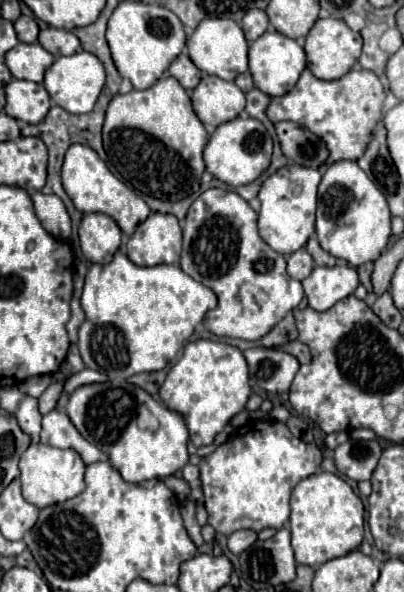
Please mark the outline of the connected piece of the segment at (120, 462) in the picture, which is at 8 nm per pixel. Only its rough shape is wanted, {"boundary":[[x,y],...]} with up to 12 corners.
{"boundary":[[126,380],[76,388],[66,414],[126,482],[188,464],[188,428]]}

